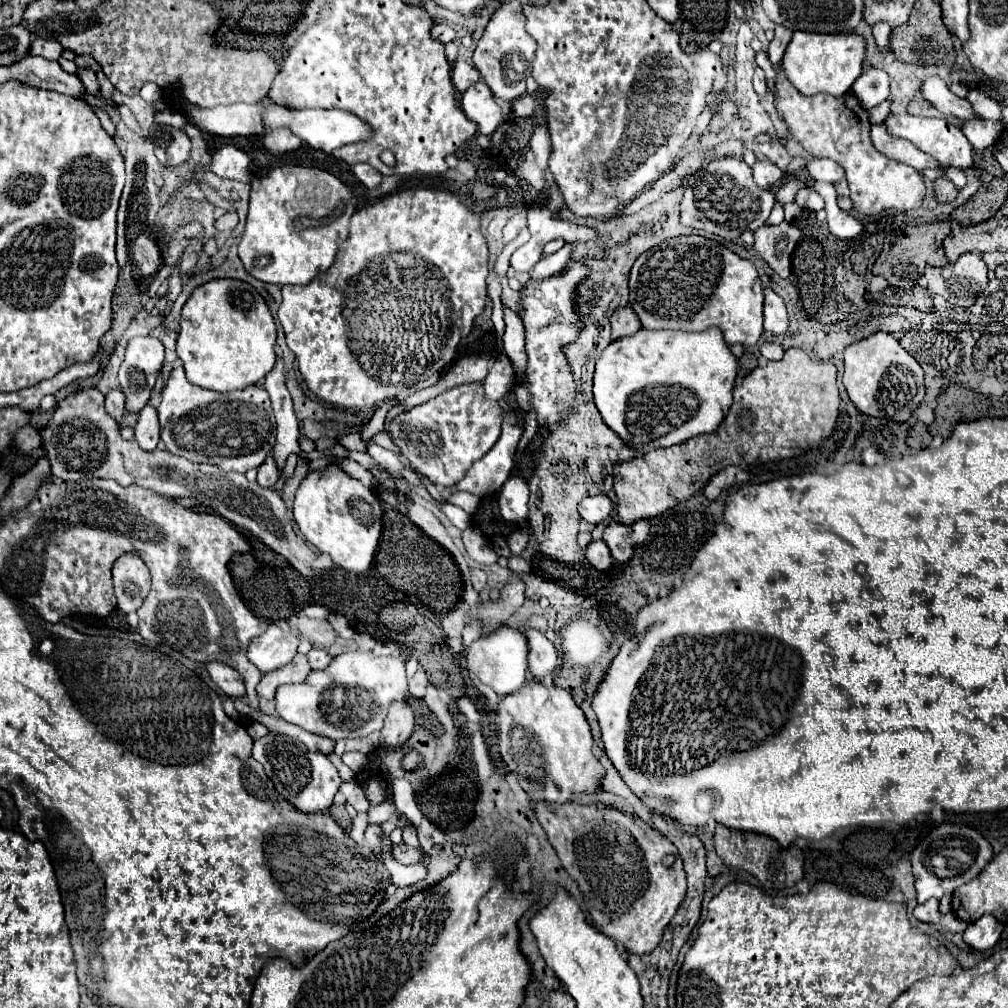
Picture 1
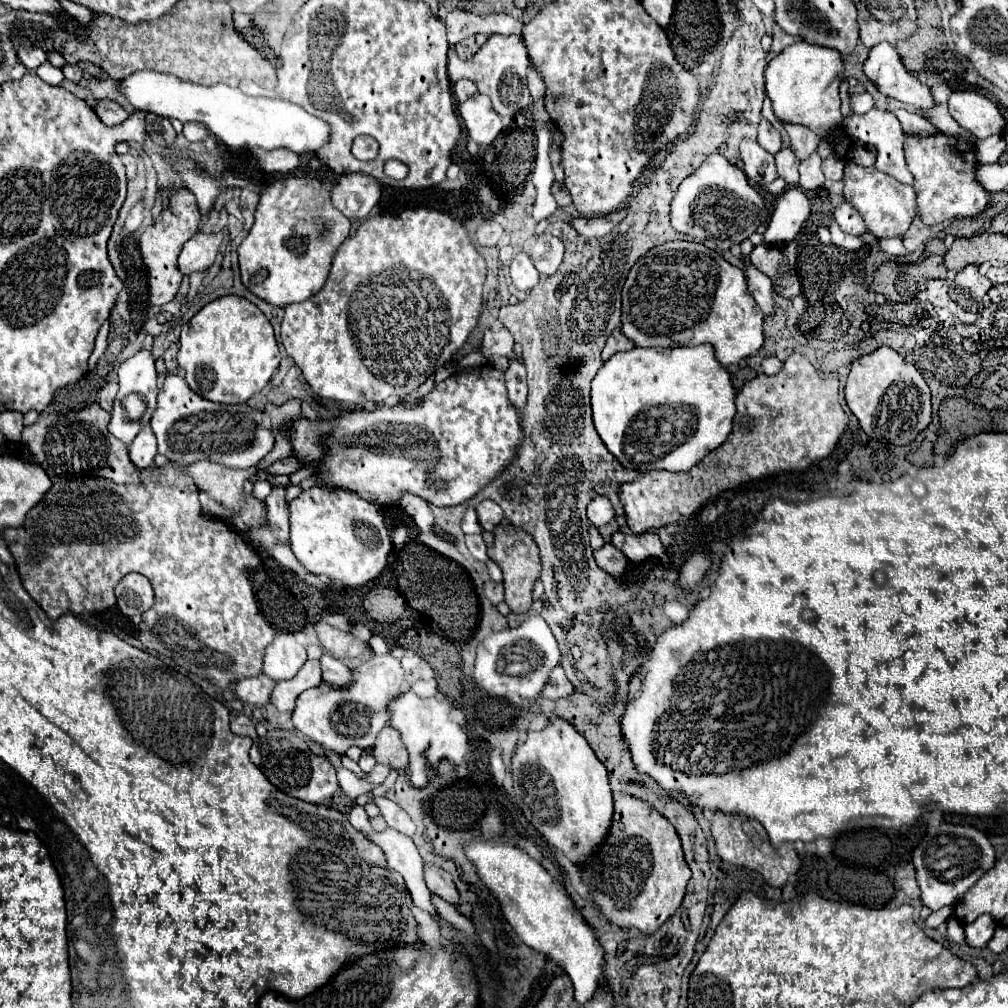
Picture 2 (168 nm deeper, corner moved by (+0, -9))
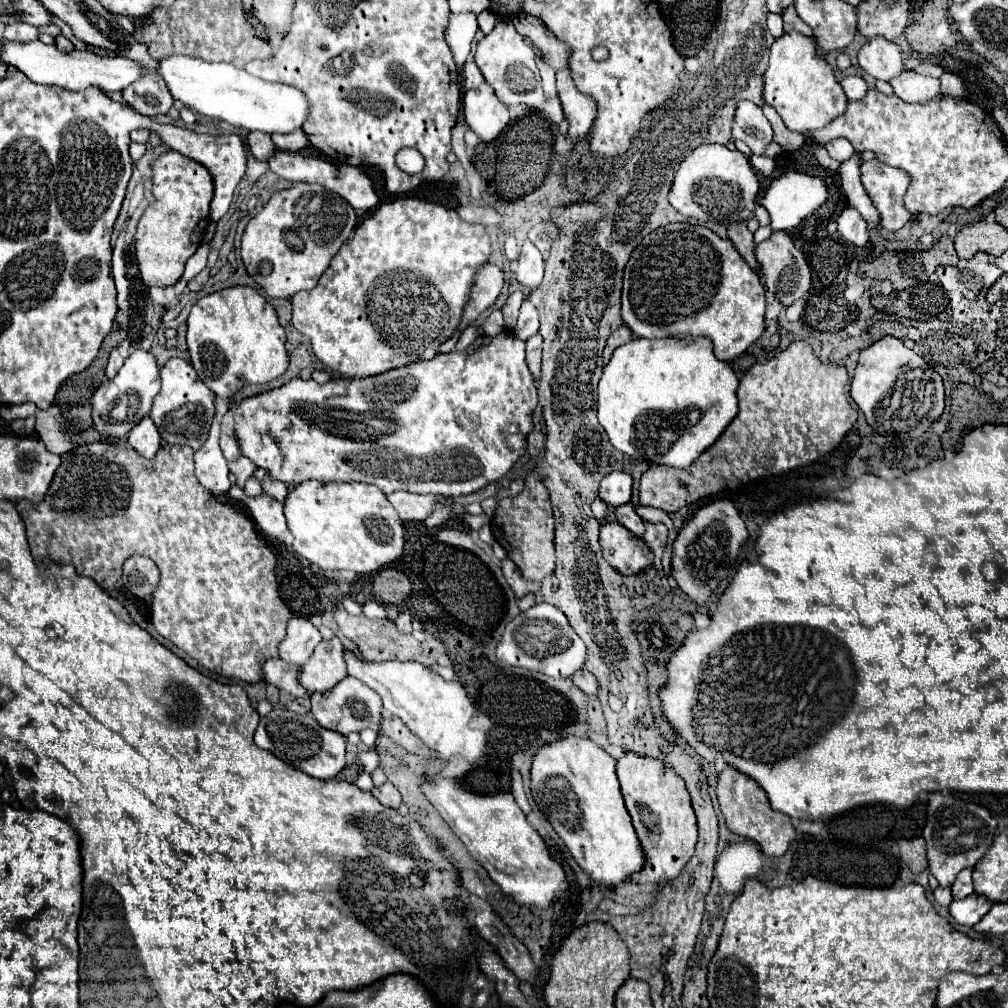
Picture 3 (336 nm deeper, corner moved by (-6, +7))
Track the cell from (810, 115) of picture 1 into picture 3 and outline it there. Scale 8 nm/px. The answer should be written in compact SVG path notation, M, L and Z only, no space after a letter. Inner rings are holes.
M879 160L861 164L861 184L881 216L881 228L901 230L911 214L903 206L903 196L909 186L909 176L899 168L891 168Z

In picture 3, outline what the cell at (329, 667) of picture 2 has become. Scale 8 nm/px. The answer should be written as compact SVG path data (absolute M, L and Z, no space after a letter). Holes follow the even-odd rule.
M345 654L345 662L349 676L359 678L369 688L373 688L381 696L383 708L401 718L405 726L431 750L437 750L441 760L463 756L469 762L477 762L483 756L487 748L487 736L483 736L483 730L473 730L469 726L475 714L475 704L469 700L465 688L459 682L447 682L437 672L419 662L389 660L373 664L357 660L353 654Z

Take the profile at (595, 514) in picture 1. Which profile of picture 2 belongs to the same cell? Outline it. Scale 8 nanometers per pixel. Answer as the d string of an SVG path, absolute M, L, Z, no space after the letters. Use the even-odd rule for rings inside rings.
M599 496L599 498L591 500L591 504L587 506L587 518L597 528L609 524L613 520L613 516L615 516L615 510L613 510L613 506L611 506L611 502L607 498Z

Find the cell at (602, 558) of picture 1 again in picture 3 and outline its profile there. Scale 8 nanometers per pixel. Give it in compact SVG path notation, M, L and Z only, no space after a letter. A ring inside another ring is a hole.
M603 522L599 532L599 544L603 558L623 576L639 574L653 566L653 552L643 538L633 536L619 522Z

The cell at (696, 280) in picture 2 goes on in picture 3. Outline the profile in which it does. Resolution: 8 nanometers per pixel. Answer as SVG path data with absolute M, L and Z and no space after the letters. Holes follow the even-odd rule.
M669 224L645 236L643 242L633 250L623 274L621 318L637 338L659 340L705 336L713 342L715 356L723 362L731 362L763 334L765 288L757 272L753 272L753 268L741 260L729 240L719 238L705 226Z

